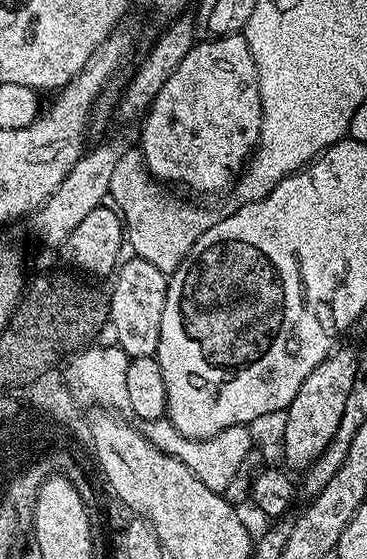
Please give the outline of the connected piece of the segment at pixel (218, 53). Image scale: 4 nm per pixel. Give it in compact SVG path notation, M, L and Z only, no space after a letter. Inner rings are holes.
M242 34L206 39L193 44L147 109L142 119L141 151L148 173L156 181L166 182L168 185L184 184L195 192L223 192L234 185L259 145L263 117L261 90L253 54Z

